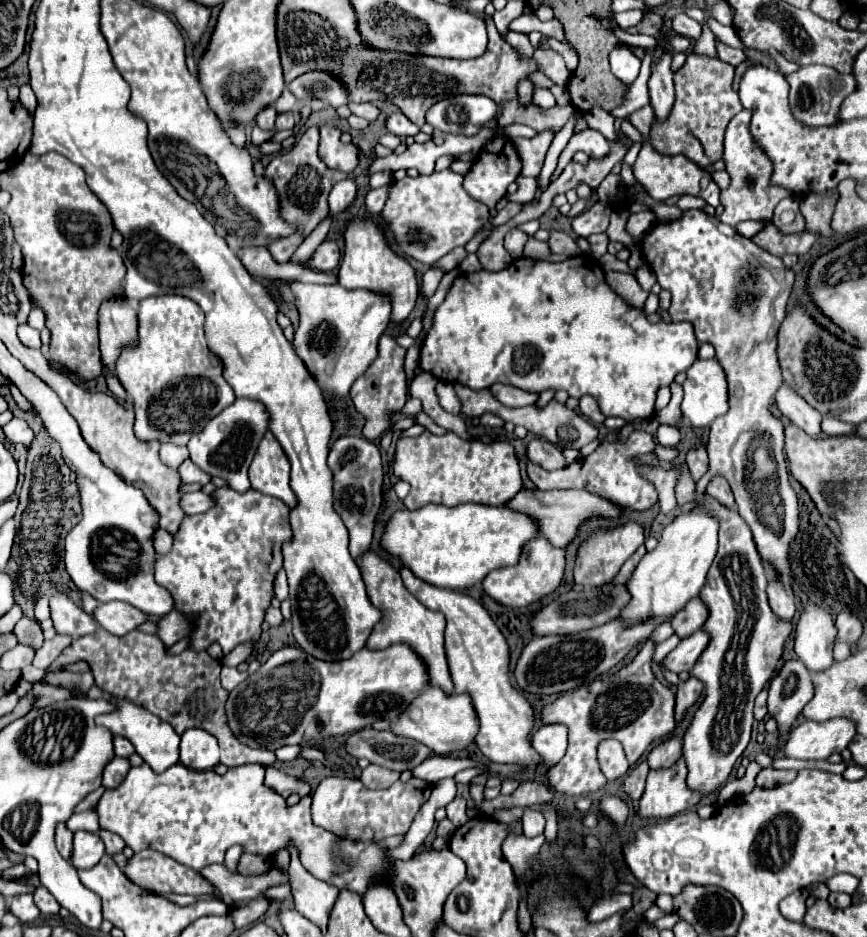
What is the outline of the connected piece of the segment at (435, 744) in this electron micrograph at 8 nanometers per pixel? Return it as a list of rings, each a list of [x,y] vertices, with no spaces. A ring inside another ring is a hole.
[[[428,687],[418,699],[410,703],[410,707],[400,715],[396,723],[392,723],[390,729],[396,735],[426,743],[434,753],[444,755],[450,751],[466,749],[474,741],[478,733],[478,719],[468,693],[446,693],[440,687]]]

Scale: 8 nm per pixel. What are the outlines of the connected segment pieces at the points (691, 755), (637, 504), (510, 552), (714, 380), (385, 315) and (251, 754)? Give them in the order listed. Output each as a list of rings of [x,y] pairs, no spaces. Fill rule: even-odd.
[[[682,465],[682,479],[676,487],[676,499],[678,505],[692,499],[696,499],[698,505],[706,503],[720,519],[718,555],[708,571],[708,581],[700,591],[700,599],[710,609],[710,617],[702,629],[708,631],[712,639],[692,669],[692,675],[704,683],[706,697],[684,733],[682,751],[688,765],[688,787],[708,795],[728,779],[736,759],[750,743],[754,699],[774,677],[776,663],[782,657],[784,641],[790,635],[792,625],[778,621],[772,615],[766,599],[766,569],[756,551],[752,531],[738,511],[720,505],[708,495],[696,497],[696,483],[692,483],[686,465]]]
[[[610,431],[604,437],[604,441],[598,445],[598,449],[586,459],[578,459],[572,465],[558,469],[558,471],[546,471],[536,463],[526,461],[526,471],[532,483],[536,485],[536,489],[542,489],[542,491],[546,489],[586,489],[594,495],[608,497],[612,503],[618,503],[620,507],[642,511],[642,509],[650,509],[658,501],[658,491],[650,481],[646,481],[640,475],[638,467],[642,463],[638,461],[638,455],[650,453],[654,447],[656,447],[654,439],[644,431],[632,431],[626,441],[620,441],[620,433]]]
[[[464,503],[458,507],[426,505],[418,511],[398,511],[386,523],[382,547],[396,555],[412,573],[436,587],[468,589],[490,571],[520,561],[522,547],[540,535],[536,519],[510,507]]]
[[[696,359],[684,381],[682,415],[692,427],[708,427],[728,411],[728,381],[718,361]]]
[[[292,283],[300,327],[294,333],[294,351],[316,375],[316,381],[332,397],[346,395],[352,383],[370,367],[378,355],[378,339],[390,323],[390,297],[364,289],[344,289],[340,285]]]
[[[98,625],[98,629],[92,635],[74,639],[72,645],[66,647],[60,653],[60,657],[52,663],[52,669],[74,661],[86,661],[90,665],[90,671],[94,675],[94,685],[100,687],[106,695],[114,699],[126,699],[134,705],[144,707],[146,711],[170,723],[178,735],[182,735],[186,729],[192,727],[200,727],[212,733],[222,749],[220,763],[224,763],[226,767],[236,767],[244,763],[270,765],[276,761],[274,751],[246,747],[232,735],[224,715],[228,691],[222,689],[220,685],[220,661],[212,659],[206,651],[188,649],[180,655],[168,655],[164,651],[164,643],[156,635],[132,631],[124,637],[116,637]],[[186,665],[194,667],[194,677],[188,681],[188,685],[174,683],[172,679],[174,671]]]

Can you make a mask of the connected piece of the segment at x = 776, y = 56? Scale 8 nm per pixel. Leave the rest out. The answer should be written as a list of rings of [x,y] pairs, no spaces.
[[[770,49],[768,51],[768,54],[772,59],[774,59],[777,66],[779,67],[780,72],[784,76],[789,75],[790,73],[793,73],[799,68],[798,64],[788,61],[780,54],[780,52],[776,51],[775,49]]]

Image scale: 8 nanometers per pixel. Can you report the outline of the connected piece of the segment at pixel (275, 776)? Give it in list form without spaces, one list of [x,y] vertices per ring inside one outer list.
[[[266,769],[266,787],[272,787],[276,793],[284,795],[286,799],[294,793],[298,795],[308,795],[310,793],[310,787],[304,783],[304,781],[298,781],[296,777],[288,777],[286,773],[278,771],[278,769]]]

